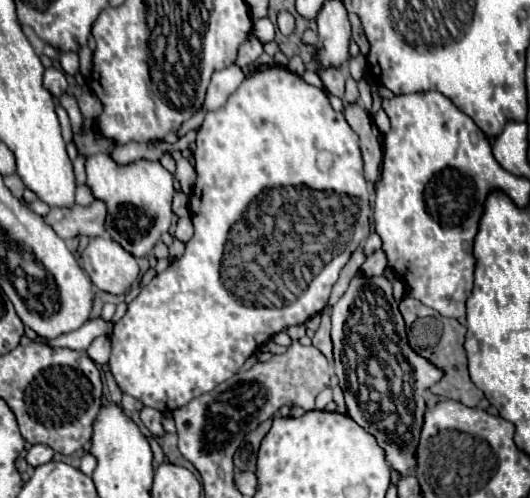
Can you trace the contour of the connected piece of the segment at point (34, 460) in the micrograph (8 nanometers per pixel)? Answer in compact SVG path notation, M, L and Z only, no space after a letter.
M33 445L29 451L27 451L27 457L25 461L31 465L31 467L39 467L39 465L45 465L53 459L53 449L47 447L47 445Z

